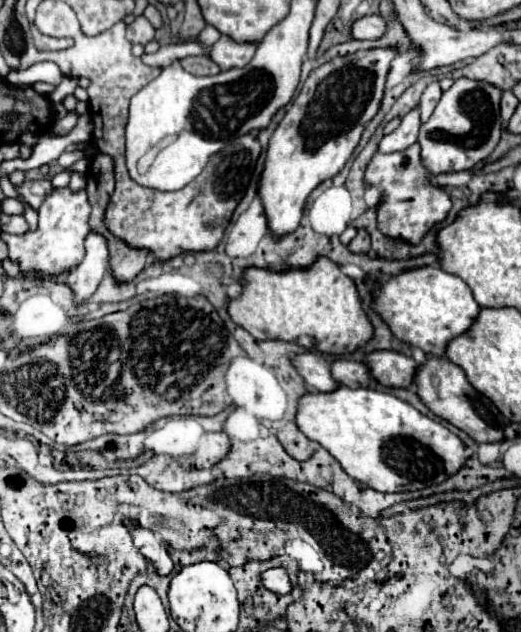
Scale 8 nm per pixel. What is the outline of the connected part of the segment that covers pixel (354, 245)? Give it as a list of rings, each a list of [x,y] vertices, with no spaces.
[[[360,229],[358,235],[352,239],[352,243],[348,245],[348,249],[352,253],[368,253],[370,251],[370,237],[368,237],[368,233],[364,229]]]

